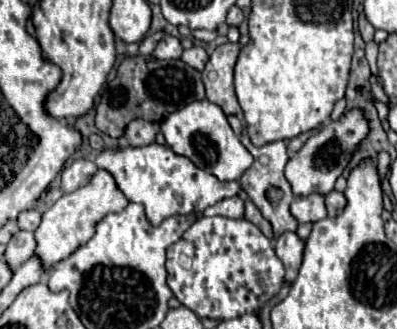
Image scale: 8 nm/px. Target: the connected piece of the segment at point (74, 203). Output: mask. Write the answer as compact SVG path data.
M97 171L93 175L93 179L79 187L73 193L63 195L53 207L49 207L43 213L43 221L41 225L35 229L35 255L41 259L41 267L43 271L51 269L53 265L57 265L59 261L67 259L75 249L79 249L83 243L87 243L93 233L95 233L95 225L107 215L107 213L117 213L123 211L127 207L127 199L125 195L121 195L121 191L117 191L117 183L115 179L107 173L107 171Z

